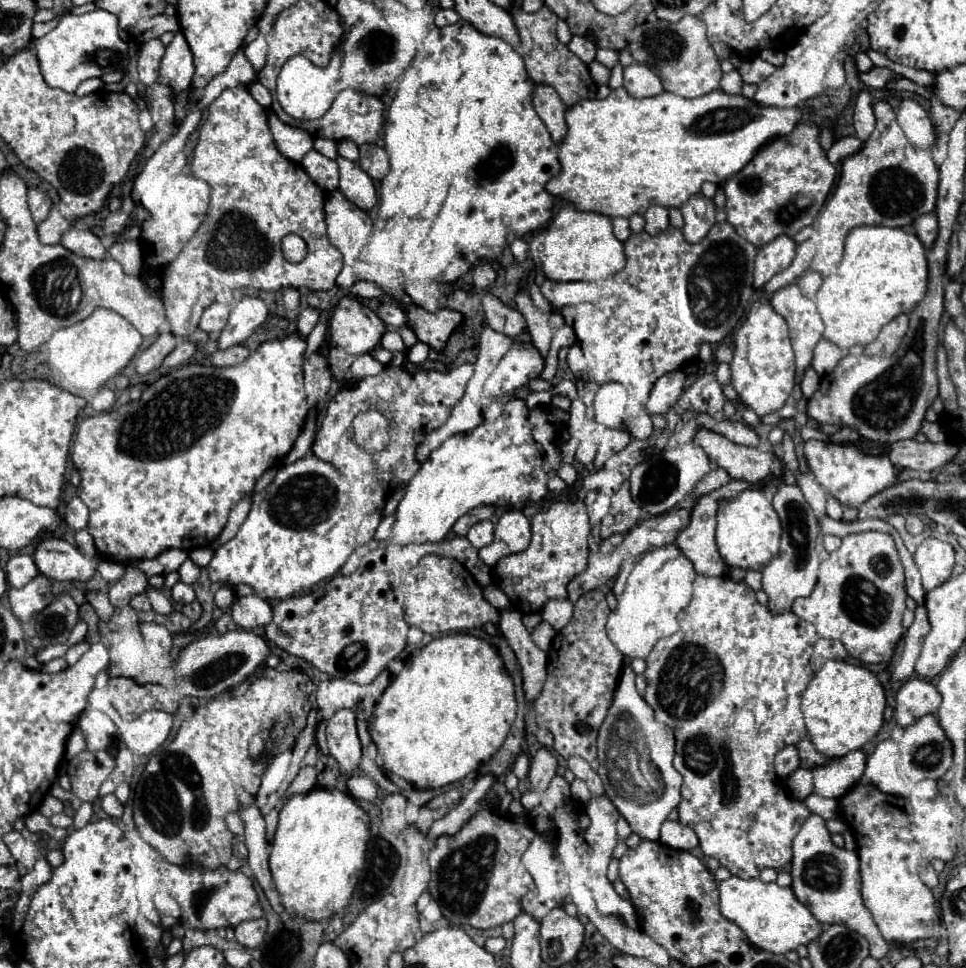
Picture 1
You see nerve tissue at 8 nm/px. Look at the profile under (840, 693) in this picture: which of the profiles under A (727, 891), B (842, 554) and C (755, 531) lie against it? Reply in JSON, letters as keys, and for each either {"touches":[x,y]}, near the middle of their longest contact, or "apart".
{"A":"apart","B":{"touches":[858,662]},"C":"apart"}

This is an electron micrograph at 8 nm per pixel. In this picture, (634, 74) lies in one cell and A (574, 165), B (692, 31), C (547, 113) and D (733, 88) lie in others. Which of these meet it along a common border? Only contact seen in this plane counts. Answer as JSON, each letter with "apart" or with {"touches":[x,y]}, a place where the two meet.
{"A":{"touches":[640,97]},"B":{"touches":[653,72]},"C":"apart","D":"apart"}

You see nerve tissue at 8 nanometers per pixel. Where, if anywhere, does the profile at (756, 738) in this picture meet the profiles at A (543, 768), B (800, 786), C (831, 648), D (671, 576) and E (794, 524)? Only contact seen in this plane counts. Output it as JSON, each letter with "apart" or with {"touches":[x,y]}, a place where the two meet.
{"A":"apart","B":{"touches":[789,795]},"C":{"touches":[811,655]},"D":{"touches":[676,617]},"E":{"touches":[776,614]}}

